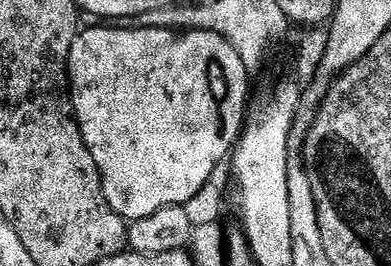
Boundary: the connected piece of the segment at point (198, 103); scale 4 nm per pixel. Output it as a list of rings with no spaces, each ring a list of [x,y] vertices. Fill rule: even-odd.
[[[85,27],[78,32],[69,56],[69,87],[73,99],[73,112],[91,155],[95,155],[95,161],[101,172],[101,182],[105,184],[105,197],[120,217],[132,223],[147,215],[155,215],[155,211],[163,211],[163,207],[172,205],[184,207],[205,184],[214,180],[216,173],[213,172],[220,167],[224,157],[226,160],[232,154],[247,124],[245,108],[249,105],[249,73],[251,73],[250,66],[246,65],[241,58],[241,53],[232,43],[222,33],[212,33],[206,29],[195,29],[195,35],[175,29],[103,29],[100,27]],[[213,61],[221,65],[221,73],[225,76],[225,98],[221,102],[217,102],[217,97],[213,94],[213,81],[209,78]]]

